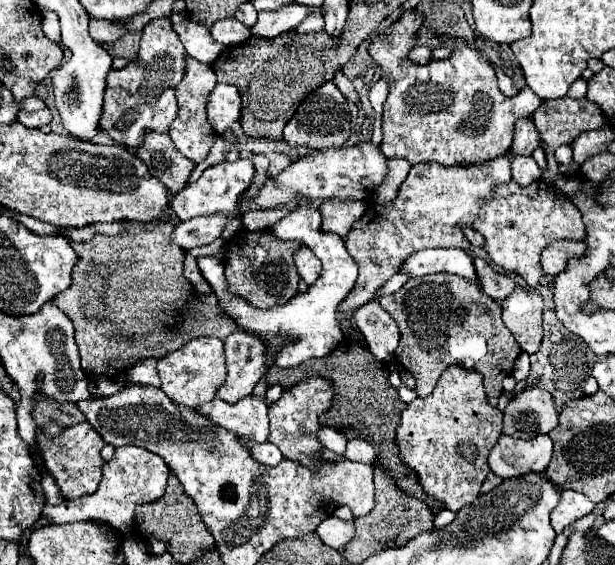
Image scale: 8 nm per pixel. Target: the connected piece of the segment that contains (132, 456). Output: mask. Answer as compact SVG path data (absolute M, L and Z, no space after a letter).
M122 446L116 448L116 456L104 464L104 476L98 486L98 490L90 496L82 496L78 500L64 500L58 506L46 504L42 508L42 518L48 520L48 524L66 524L66 522L76 522L76 520L102 520L116 530L126 530L132 524L134 508L138 504L146 502L156 502L162 498L166 490L166 480L168 480L168 466L166 462L148 450L142 450L138 446Z

